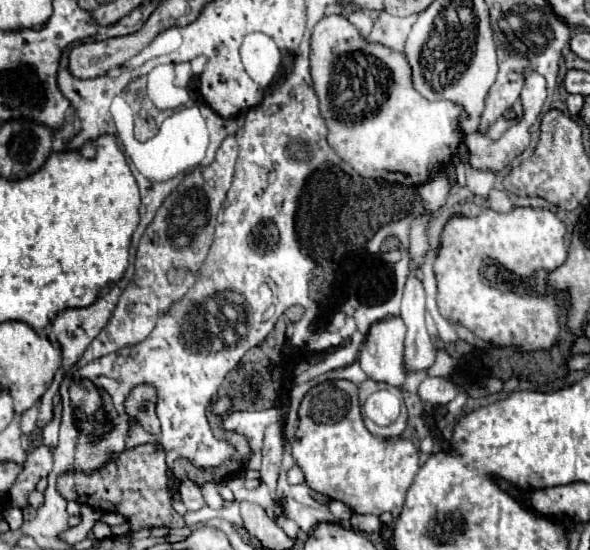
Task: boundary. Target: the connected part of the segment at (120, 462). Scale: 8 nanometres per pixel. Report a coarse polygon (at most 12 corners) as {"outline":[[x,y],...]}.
{"outline":[[161,446],[129,448],[59,492],[121,512],[131,532],[185,526]]}

